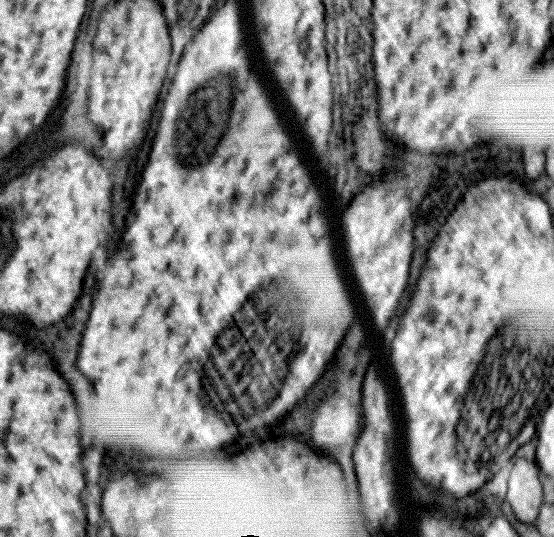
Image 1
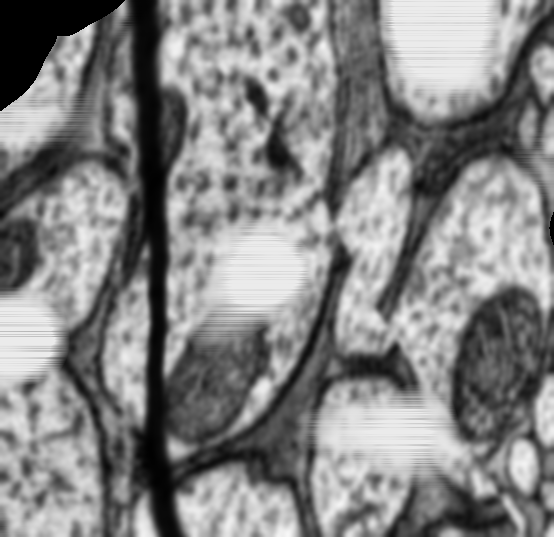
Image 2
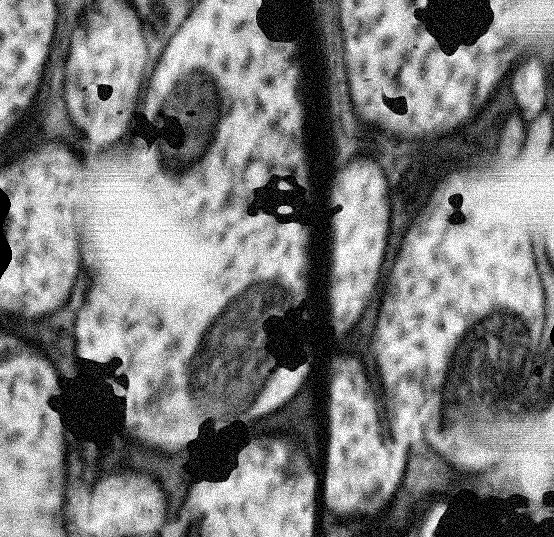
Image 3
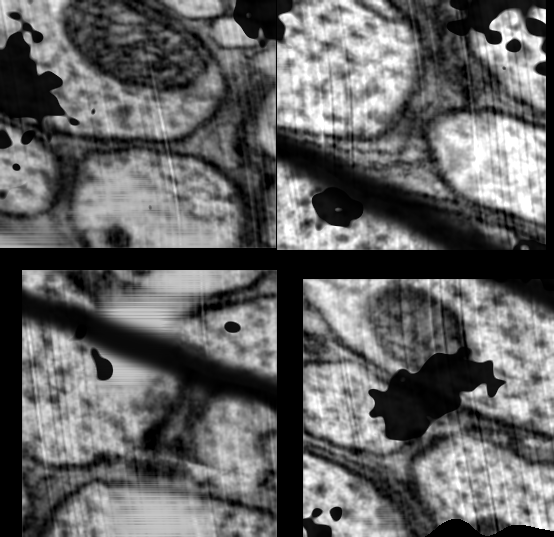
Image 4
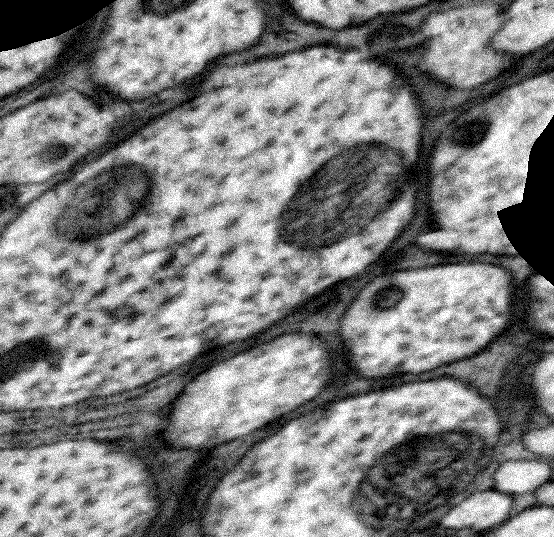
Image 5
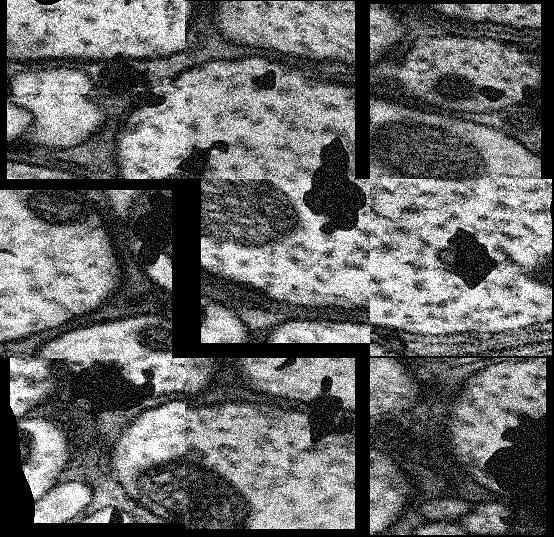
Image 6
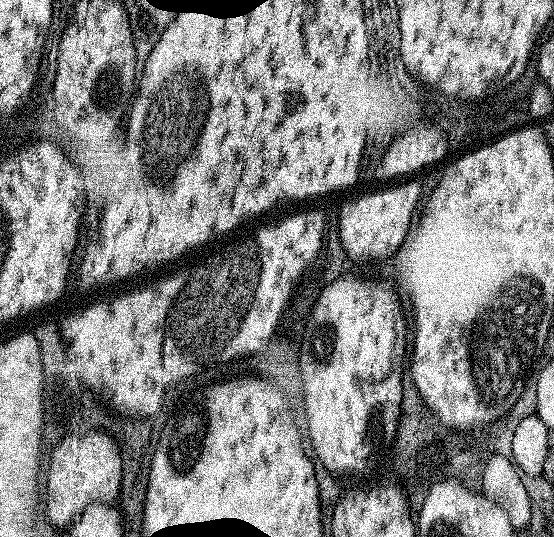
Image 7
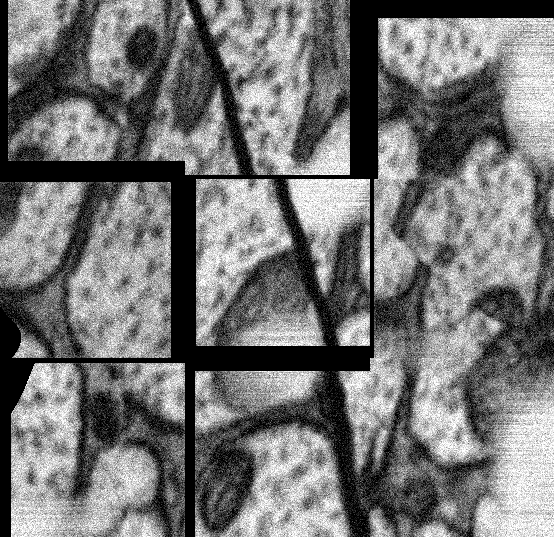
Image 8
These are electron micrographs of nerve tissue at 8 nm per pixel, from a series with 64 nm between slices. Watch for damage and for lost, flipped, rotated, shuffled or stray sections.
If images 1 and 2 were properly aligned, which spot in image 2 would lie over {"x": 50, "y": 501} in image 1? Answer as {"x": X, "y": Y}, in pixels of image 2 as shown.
{"x": 77, "y": 518}

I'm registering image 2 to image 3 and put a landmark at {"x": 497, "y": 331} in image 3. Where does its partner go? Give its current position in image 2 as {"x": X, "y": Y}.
{"x": 505, "y": 310}

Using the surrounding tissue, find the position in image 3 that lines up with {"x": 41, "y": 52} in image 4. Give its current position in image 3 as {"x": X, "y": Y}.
{"x": 457, "y": 290}

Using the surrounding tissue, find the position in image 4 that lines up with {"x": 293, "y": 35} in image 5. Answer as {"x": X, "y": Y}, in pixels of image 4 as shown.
{"x": 52, "y": 479}

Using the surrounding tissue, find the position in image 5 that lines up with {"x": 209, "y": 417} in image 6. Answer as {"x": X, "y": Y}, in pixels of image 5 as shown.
{"x": 361, "y": 405}

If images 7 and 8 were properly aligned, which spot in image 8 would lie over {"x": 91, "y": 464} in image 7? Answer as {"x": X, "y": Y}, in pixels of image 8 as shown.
{"x": 135, "y": 480}

